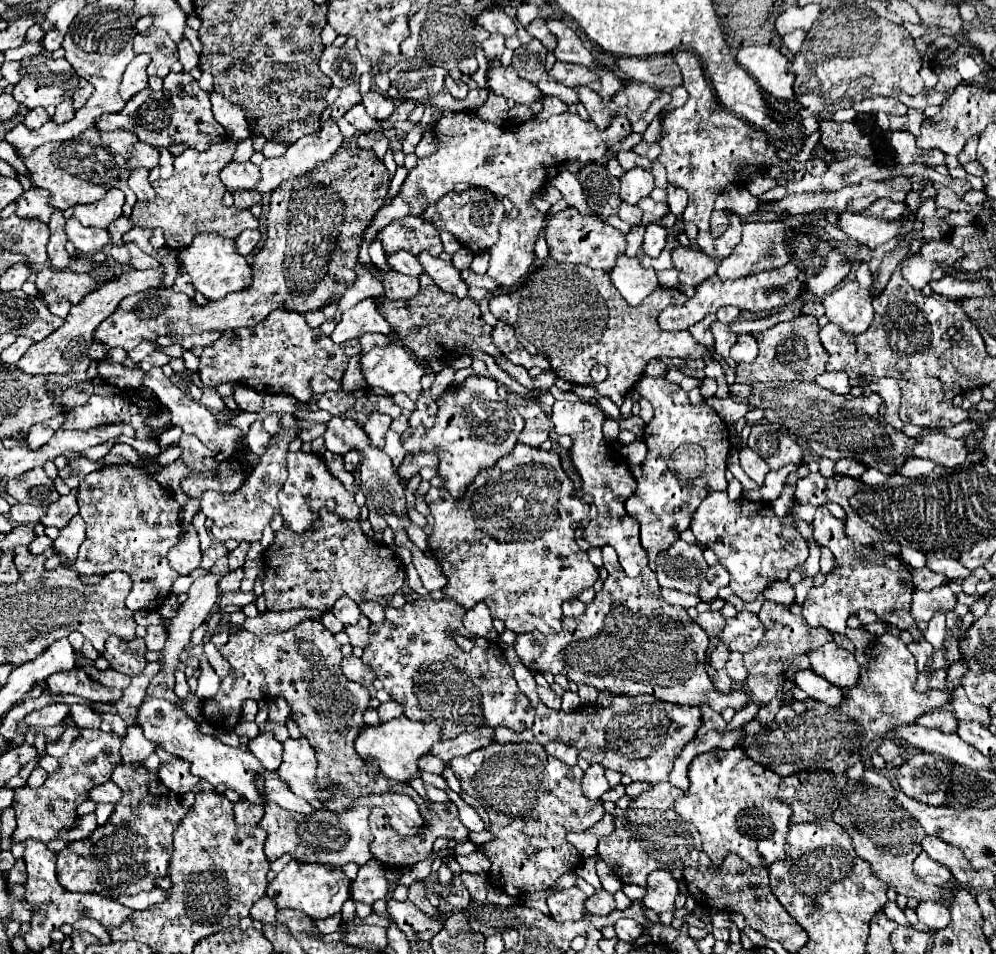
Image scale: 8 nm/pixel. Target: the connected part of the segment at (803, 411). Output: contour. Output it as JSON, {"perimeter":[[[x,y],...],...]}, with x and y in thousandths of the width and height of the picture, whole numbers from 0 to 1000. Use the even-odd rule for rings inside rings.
{"perimeter":[[[763,400],[757,405],[757,413],[753,413],[749,421],[753,426],[757,423],[757,428],[765,428],[767,440],[787,444],[795,455],[809,461],[813,472],[821,478],[829,478],[837,484],[855,480],[890,499],[900,497],[900,493],[908,488],[914,480],[912,472],[920,465],[920,459],[898,451],[882,434],[886,415],[880,411],[857,417],[853,413],[829,409],[821,400]]]}

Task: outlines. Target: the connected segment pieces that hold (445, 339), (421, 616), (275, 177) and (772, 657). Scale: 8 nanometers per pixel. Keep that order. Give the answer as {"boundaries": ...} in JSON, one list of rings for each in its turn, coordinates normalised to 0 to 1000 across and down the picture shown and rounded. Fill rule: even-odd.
{"boundaries":[[[[430,287],[422,289],[422,308],[418,308],[418,312],[410,312],[410,314],[390,314],[386,310],[378,312],[382,329],[390,335],[390,340],[396,344],[396,350],[400,354],[402,361],[406,361],[406,365],[414,367],[414,371],[418,373],[420,379],[430,379],[432,375],[440,375],[446,382],[454,382],[458,375],[462,375],[464,371],[474,371],[476,367],[482,367],[490,373],[494,373],[498,377],[498,382],[512,392],[512,396],[516,396],[518,400],[522,400],[528,407],[552,407],[556,403],[556,392],[548,390],[542,392],[540,396],[532,396],[530,388],[526,384],[518,384],[514,382],[502,367],[500,363],[494,358],[494,342],[490,342],[484,335],[482,329],[482,321],[478,317],[474,317],[470,310],[466,314],[444,306],[436,294]]],[[[420,627],[416,633],[406,633],[404,637],[388,637],[388,648],[382,654],[371,654],[371,675],[365,679],[363,692],[378,704],[380,713],[384,713],[386,723],[394,730],[396,736],[404,738],[406,751],[412,755],[434,757],[440,755],[446,774],[460,771],[462,767],[472,767],[482,761],[508,761],[516,767],[524,767],[534,763],[536,757],[536,740],[522,725],[514,700],[510,698],[504,681],[498,673],[490,673],[486,669],[478,669],[470,665],[464,656],[466,637],[454,629],[428,629]],[[448,658],[454,658],[458,665],[464,665],[476,673],[472,683],[464,683],[458,673],[448,665]]],[[[333,128],[333,130],[325,130],[317,143],[305,143],[305,145],[297,147],[295,151],[291,151],[285,164],[265,168],[265,170],[263,170],[263,187],[261,187],[261,191],[259,191],[253,199],[261,201],[261,203],[271,203],[271,201],[277,199],[285,189],[299,187],[299,184],[307,182],[309,178],[313,178],[319,170],[331,168],[331,166],[337,161],[337,157],[343,153],[343,149],[345,149],[345,147],[343,147],[341,134],[339,134],[335,128]]],[[[781,631],[766,632],[761,643],[763,652],[767,654],[769,662],[767,669],[763,671],[763,675],[747,686],[747,700],[751,702],[751,711],[749,711],[749,719],[753,725],[753,732],[759,738],[771,738],[775,732],[787,732],[787,734],[795,734],[795,721],[797,717],[797,706],[803,702],[813,700],[811,694],[811,681],[815,679],[823,679],[825,675],[835,671],[835,665],[827,658],[815,658],[807,652],[805,646],[795,646],[785,633]]]]}

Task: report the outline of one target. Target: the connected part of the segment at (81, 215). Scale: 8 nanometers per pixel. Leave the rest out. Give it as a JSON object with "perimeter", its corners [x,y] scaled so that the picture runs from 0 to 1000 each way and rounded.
{"perimeter":[[[112,197],[102,210],[94,214],[74,216],[74,226],[80,231],[82,237],[108,239],[110,233],[122,226],[122,216],[124,216],[124,201]]]}

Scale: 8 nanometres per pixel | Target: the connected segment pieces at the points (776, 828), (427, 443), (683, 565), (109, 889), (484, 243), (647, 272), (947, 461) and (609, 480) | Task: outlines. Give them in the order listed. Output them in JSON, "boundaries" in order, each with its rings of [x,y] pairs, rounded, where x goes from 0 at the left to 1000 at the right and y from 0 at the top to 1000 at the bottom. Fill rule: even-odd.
{"boundaries":[[[[739,782],[735,786],[713,786],[711,790],[703,790],[703,795],[695,797],[691,816],[693,828],[677,841],[677,851],[701,868],[707,885],[705,889],[717,908],[723,908],[731,895],[741,895],[753,908],[775,908],[777,904],[787,899],[791,857],[795,849],[779,834],[783,822],[783,813],[779,809],[763,803],[761,799],[755,799],[755,795],[751,795],[747,786]]],[[[470,394],[464,403],[448,407],[446,413],[438,419],[440,423],[440,436],[434,449],[410,449],[404,455],[404,468],[410,476],[422,476],[422,474],[436,474],[440,472],[440,501],[446,505],[446,512],[456,520],[462,522],[466,514],[476,505],[478,497],[482,493],[488,493],[490,488],[498,486],[506,476],[512,476],[514,470],[520,463],[520,455],[526,449],[526,438],[520,434],[518,428],[512,428],[508,419],[504,419],[498,411],[500,400],[490,394]]],[[[684,565],[663,579],[659,586],[662,614],[683,618],[687,623],[701,623],[703,610],[709,606],[709,597],[711,591],[705,583],[705,574]]],[[[122,801],[112,807],[110,818],[120,824],[122,836],[116,843],[110,860],[104,866],[98,866],[92,876],[70,883],[64,891],[56,895],[56,918],[58,925],[70,935],[98,935],[110,941],[120,941],[124,937],[135,939],[139,935],[149,935],[157,931],[157,920],[169,918],[171,899],[173,899],[173,872],[181,866],[185,853],[193,851],[191,845],[183,843],[183,836],[169,828],[163,820],[159,809],[149,807],[145,801]]],[[[472,197],[464,203],[460,203],[460,201],[448,203],[436,216],[426,220],[424,229],[430,231],[438,241],[442,241],[442,239],[450,241],[452,245],[456,245],[456,249],[466,260],[480,266],[480,264],[492,262],[492,258],[496,258],[500,254],[500,237],[506,231],[506,216],[494,201],[490,201],[486,197]]],[[[627,266],[618,270],[618,279],[614,281],[612,291],[633,321],[641,321],[651,308],[655,308],[655,304],[663,300],[655,281],[645,281],[641,270],[631,270]]],[[[930,451],[928,455],[922,457],[922,461],[924,463],[916,472],[916,476],[922,478],[922,480],[938,482],[946,491],[958,493],[958,491],[966,488],[970,484],[970,480],[972,480],[972,472],[970,472],[968,463],[958,461],[958,459],[952,459],[946,453]]],[[[556,421],[554,426],[554,442],[558,449],[558,455],[572,455],[576,459],[576,465],[572,470],[574,484],[584,502],[584,515],[595,520],[595,528],[600,532],[600,539],[596,545],[592,545],[586,553],[586,564],[594,572],[606,572],[612,570],[620,579],[620,587],[629,600],[629,604],[639,606],[647,593],[651,593],[651,579],[643,570],[641,562],[641,547],[637,547],[627,531],[627,526],[639,514],[639,503],[627,478],[618,474],[604,457],[604,442],[606,432],[598,423],[590,421]]]]}

